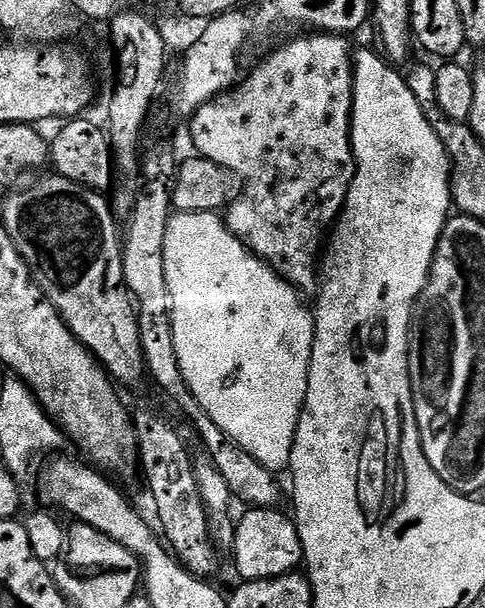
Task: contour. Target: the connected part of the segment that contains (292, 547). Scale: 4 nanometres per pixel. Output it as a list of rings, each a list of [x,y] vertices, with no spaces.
[[[249,508],[249,512],[236,525],[236,534],[232,537],[232,561],[236,564],[236,573],[241,582],[272,581],[275,577],[284,577],[301,564],[300,540],[296,526],[288,521],[275,508]]]

